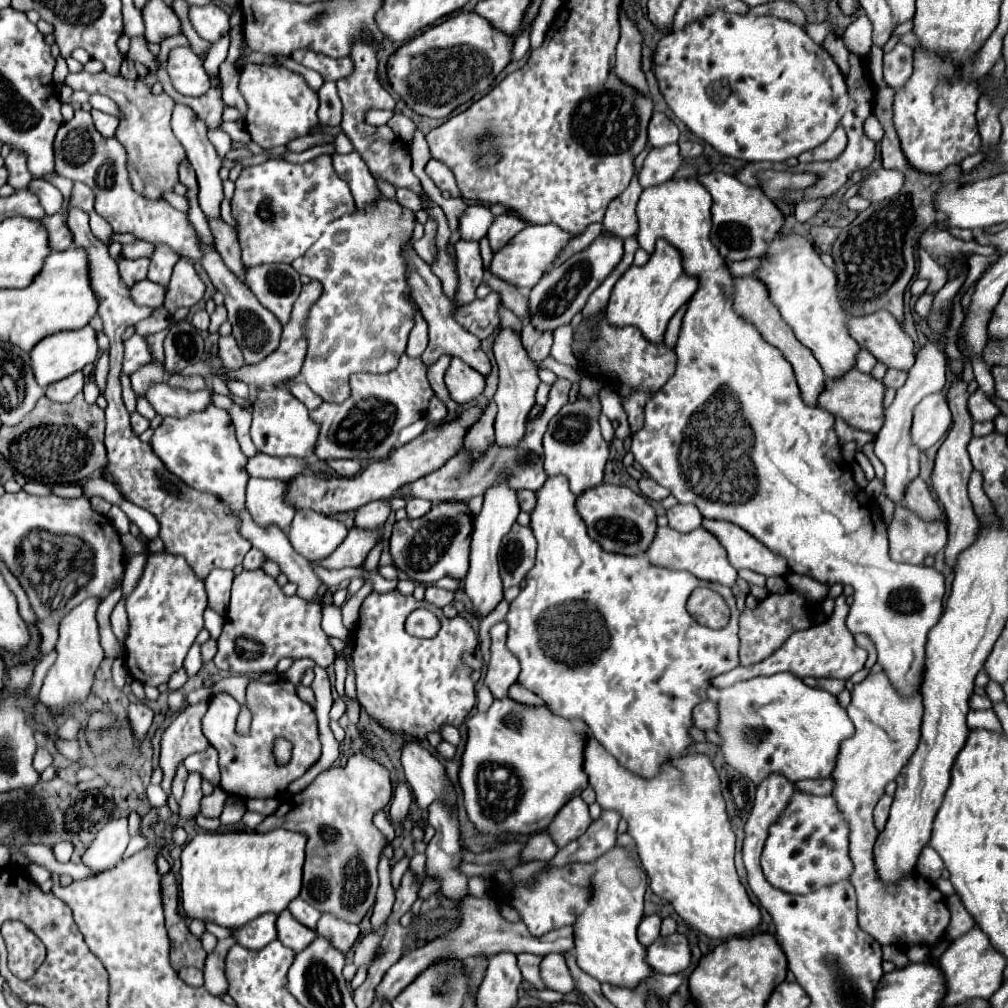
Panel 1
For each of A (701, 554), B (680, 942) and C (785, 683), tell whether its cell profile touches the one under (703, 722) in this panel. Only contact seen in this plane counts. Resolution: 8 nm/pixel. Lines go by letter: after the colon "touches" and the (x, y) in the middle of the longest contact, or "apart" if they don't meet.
A: apart
B: apart
C: touches (717, 716)

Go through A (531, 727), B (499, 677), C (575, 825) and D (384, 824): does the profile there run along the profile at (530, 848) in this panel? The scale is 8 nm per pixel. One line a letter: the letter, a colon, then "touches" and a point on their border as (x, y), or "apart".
A: touches (537, 833)
B: apart
C: touches (552, 839)
D: apart

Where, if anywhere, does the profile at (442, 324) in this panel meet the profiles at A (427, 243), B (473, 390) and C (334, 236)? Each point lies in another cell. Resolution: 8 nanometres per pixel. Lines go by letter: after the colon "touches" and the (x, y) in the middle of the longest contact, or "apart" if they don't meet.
A: touches (419, 257)
B: touches (469, 365)
C: touches (408, 280)

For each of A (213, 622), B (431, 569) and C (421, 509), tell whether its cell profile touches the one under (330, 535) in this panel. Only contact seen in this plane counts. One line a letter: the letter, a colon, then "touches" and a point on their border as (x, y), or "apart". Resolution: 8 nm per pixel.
A: apart
B: apart
C: apart

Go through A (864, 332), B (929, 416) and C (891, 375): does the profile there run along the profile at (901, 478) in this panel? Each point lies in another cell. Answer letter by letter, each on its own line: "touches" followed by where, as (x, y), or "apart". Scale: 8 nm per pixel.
A: touches (912, 364)
B: touches (911, 420)
C: touches (904, 382)

